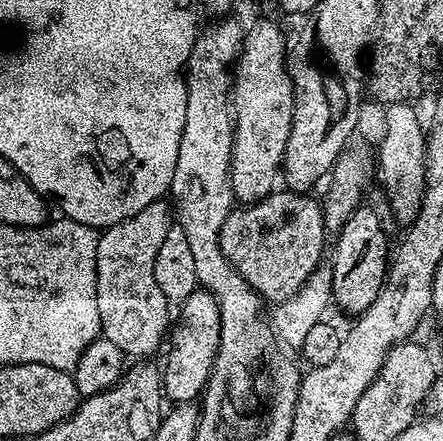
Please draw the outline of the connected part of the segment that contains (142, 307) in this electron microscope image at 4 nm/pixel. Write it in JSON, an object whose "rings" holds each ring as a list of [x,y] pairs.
{"rings":[[[160,199],[148,204],[142,212],[128,217],[114,226],[107,227],[97,239],[96,245],[96,299],[101,337],[117,345],[127,357],[148,358],[167,337],[170,328],[168,310],[170,303],[166,300],[154,277],[154,262],[158,249],[165,242],[168,227],[173,223],[174,212],[169,201]]]}

